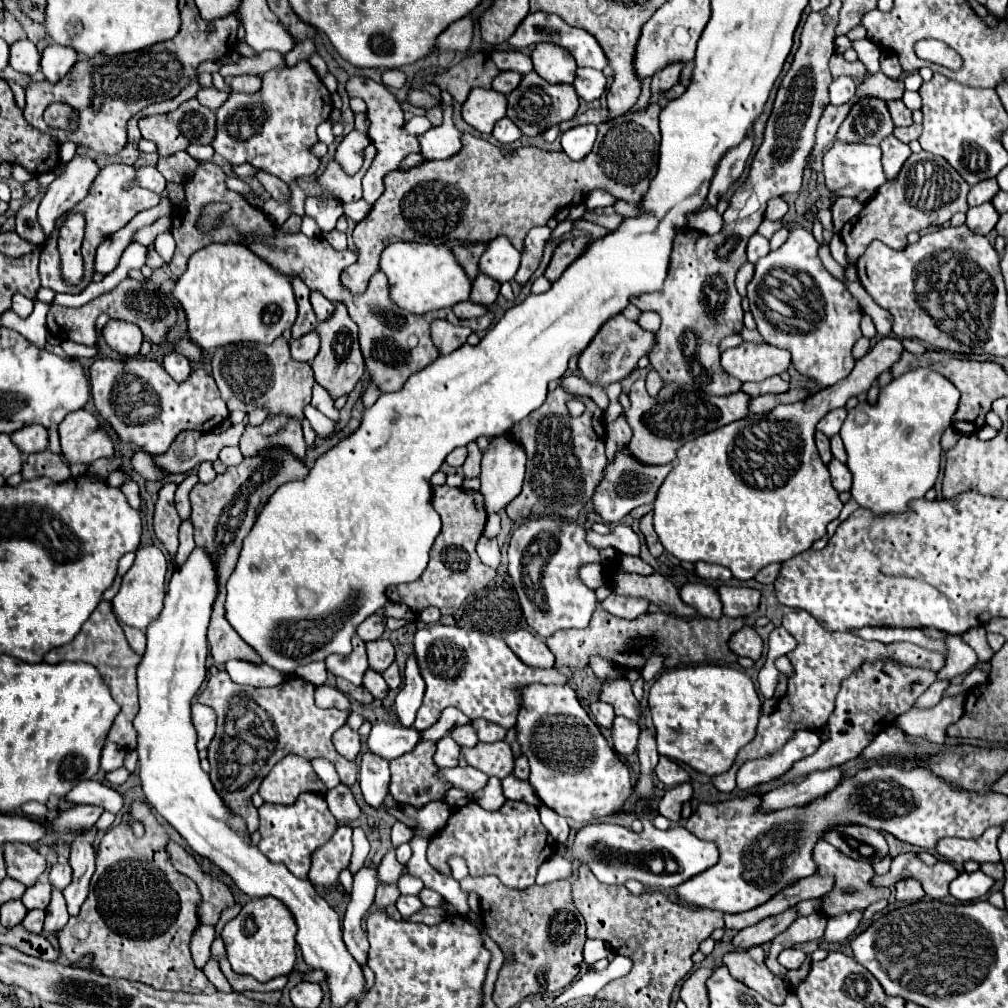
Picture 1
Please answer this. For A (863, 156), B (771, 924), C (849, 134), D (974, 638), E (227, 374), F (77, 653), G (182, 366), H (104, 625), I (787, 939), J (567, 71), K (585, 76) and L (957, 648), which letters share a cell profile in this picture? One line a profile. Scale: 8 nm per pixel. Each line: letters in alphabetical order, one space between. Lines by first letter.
A
B
C
D
E
F H
G
I
J
K
L

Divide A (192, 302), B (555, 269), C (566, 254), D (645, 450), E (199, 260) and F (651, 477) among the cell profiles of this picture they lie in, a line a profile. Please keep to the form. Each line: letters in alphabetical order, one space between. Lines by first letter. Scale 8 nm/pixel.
A E
B C
D
F

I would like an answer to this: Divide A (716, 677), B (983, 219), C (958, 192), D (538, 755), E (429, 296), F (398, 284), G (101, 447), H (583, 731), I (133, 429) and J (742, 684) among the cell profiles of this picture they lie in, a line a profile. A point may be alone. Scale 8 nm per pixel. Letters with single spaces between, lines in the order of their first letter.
A J
B
C
D H
E F
G
I

